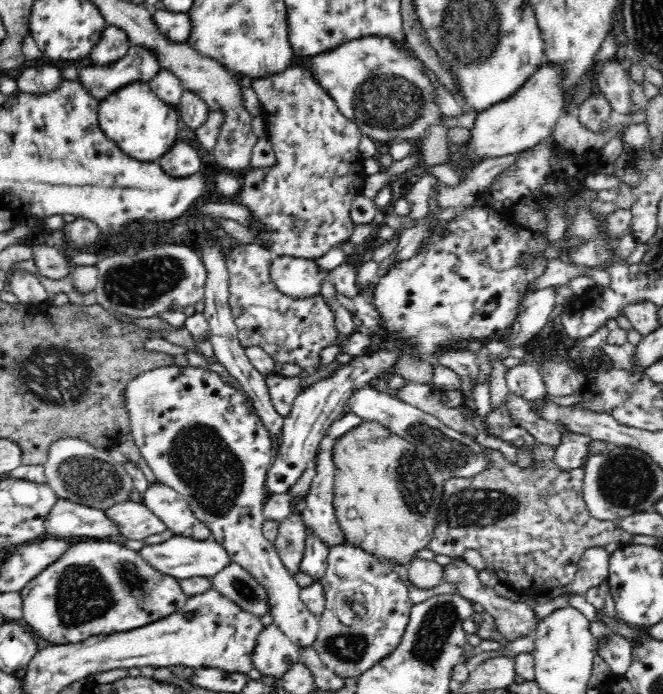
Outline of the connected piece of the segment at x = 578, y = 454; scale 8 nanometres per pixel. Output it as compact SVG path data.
M562 433L562 444L555 448L554 462L560 470L572 470L588 458L587 448L592 438L580 433Z

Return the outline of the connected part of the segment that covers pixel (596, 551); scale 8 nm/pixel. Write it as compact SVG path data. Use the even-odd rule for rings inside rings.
M605 547L588 548L580 557L575 579L568 590L584 595L587 590L600 586L609 575L609 553Z

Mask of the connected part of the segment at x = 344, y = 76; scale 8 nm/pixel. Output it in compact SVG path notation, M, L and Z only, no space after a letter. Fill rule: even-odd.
M380 35L360 37L341 44L330 52L318 54L318 56L303 57L300 66L312 71L316 81L322 88L328 91L330 97L336 101L338 111L346 118L354 121L360 127L363 134L372 140L387 142L409 141L418 142L428 134L428 126L435 125L442 116L440 105L434 99L434 87L426 77L426 65L424 61L414 57L404 47L398 47L394 39Z

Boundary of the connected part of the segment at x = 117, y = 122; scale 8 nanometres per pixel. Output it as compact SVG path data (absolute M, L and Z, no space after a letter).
M138 81L116 89L99 101L98 108L97 117L105 136L136 160L157 161L177 143L179 112L164 102L149 83Z

